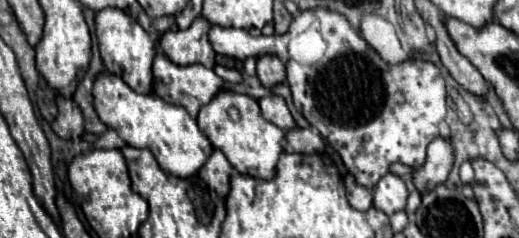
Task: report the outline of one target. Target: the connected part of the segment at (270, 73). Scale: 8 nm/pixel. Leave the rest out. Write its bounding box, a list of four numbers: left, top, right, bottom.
[256,55,286,87]

